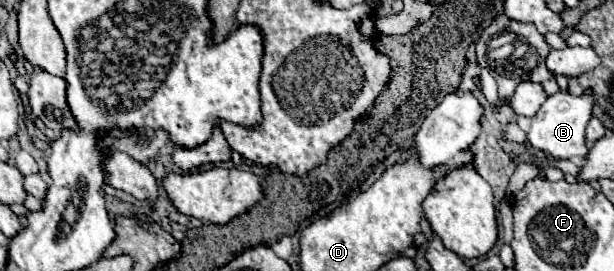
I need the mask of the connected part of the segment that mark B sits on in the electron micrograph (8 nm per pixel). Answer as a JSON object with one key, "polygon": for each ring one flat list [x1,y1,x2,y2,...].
{"polygon":[[584,89,582,95,572,95,568,91,560,91,556,95,550,95,538,113,532,117,532,125,528,131,528,139,536,149,542,149,554,157,560,159,576,159,576,157,586,157,588,147,586,147,586,125,592,117,592,107,594,107,594,91]]}

